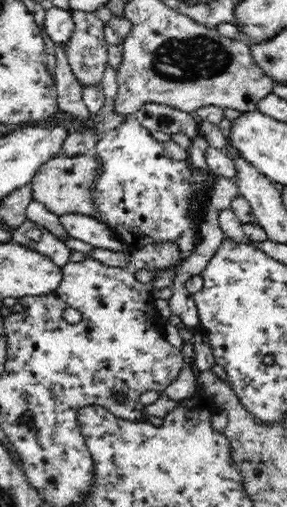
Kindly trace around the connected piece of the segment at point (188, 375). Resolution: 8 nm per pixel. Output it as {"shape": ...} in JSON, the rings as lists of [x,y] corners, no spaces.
{"shape":[[[185,329],[178,330],[179,335],[183,339],[183,369],[177,376],[177,379],[164,389],[164,394],[173,399],[176,402],[181,402],[190,398],[195,392],[197,392],[198,380],[196,379],[197,374],[193,372],[192,366],[195,357],[194,344],[193,344],[193,330]]]}

